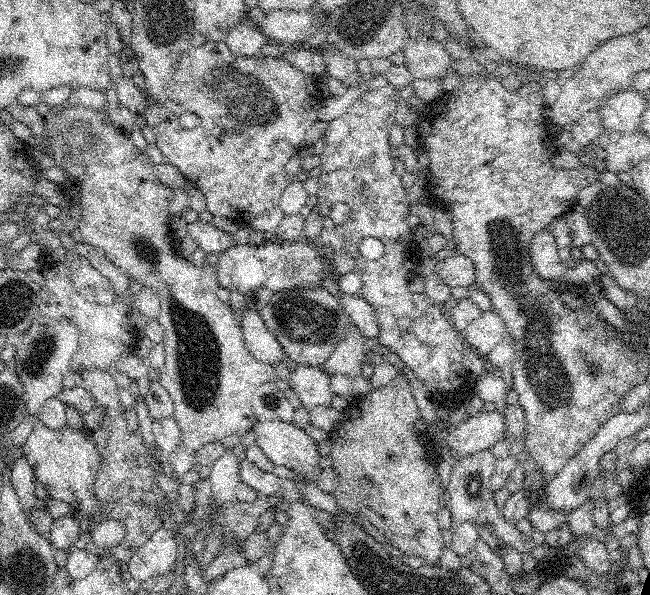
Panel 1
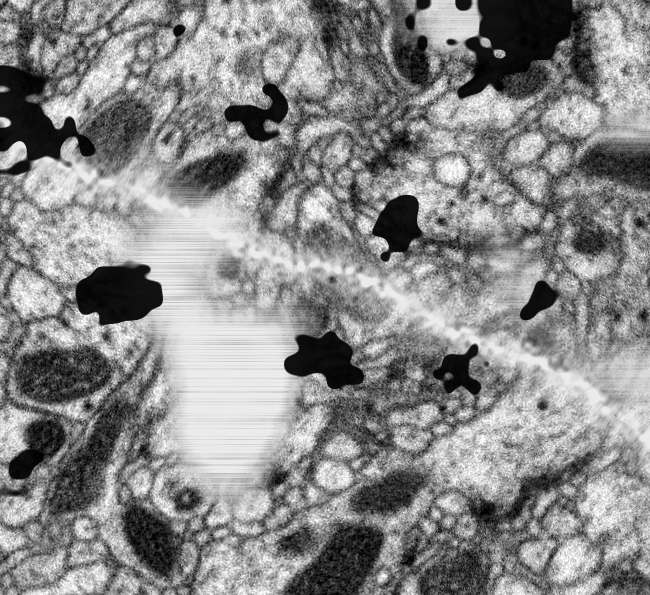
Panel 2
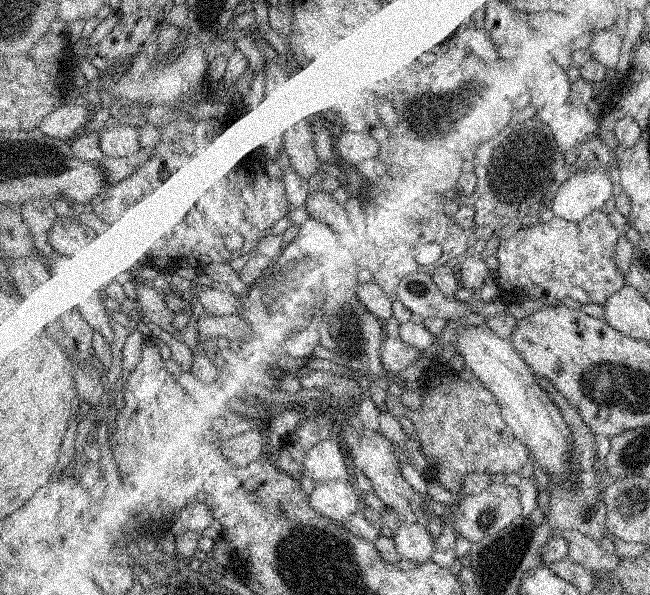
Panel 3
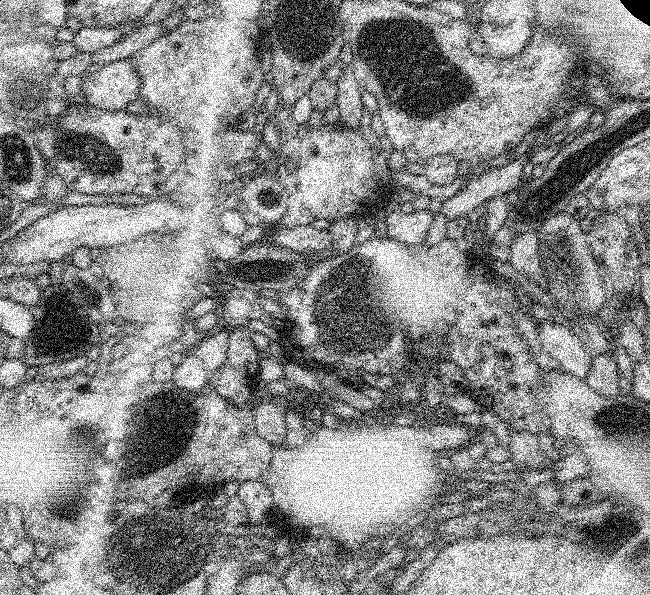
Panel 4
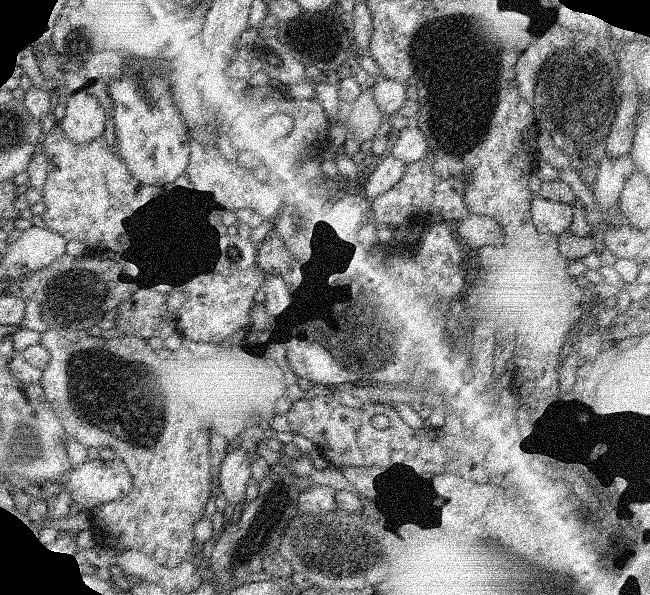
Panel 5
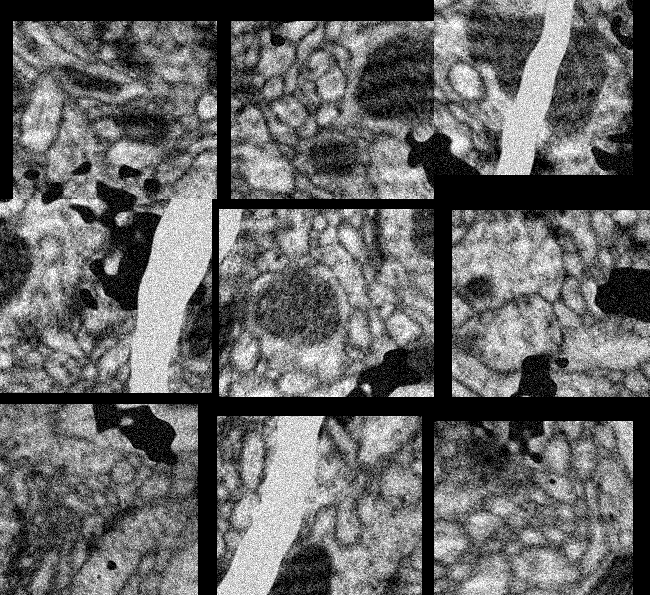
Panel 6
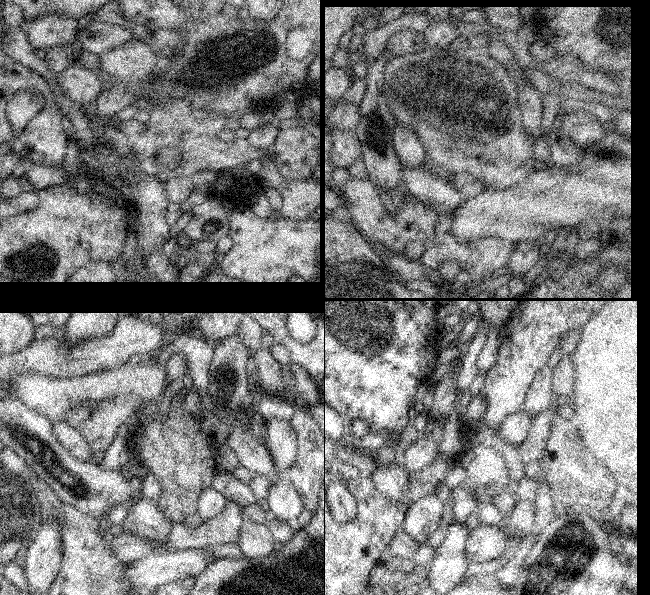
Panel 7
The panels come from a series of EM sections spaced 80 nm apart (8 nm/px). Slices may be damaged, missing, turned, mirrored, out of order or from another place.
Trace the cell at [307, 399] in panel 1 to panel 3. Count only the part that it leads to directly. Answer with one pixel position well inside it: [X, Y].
[368, 293]

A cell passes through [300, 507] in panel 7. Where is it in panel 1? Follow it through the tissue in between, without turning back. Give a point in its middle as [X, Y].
[485, 334]

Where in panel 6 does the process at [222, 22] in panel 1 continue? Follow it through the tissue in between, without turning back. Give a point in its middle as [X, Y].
[403, 329]

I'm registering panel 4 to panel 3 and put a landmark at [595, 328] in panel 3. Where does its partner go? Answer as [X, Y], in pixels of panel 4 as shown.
[132, 121]

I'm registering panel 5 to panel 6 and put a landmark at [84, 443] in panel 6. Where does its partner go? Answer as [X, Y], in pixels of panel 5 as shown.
[441, 465]

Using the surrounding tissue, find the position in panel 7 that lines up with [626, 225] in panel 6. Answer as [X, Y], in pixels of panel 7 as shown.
[201, 181]

